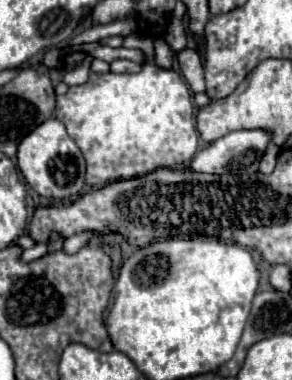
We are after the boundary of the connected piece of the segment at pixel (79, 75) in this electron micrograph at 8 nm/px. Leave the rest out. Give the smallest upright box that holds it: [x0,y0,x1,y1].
[64,56,90,86]

